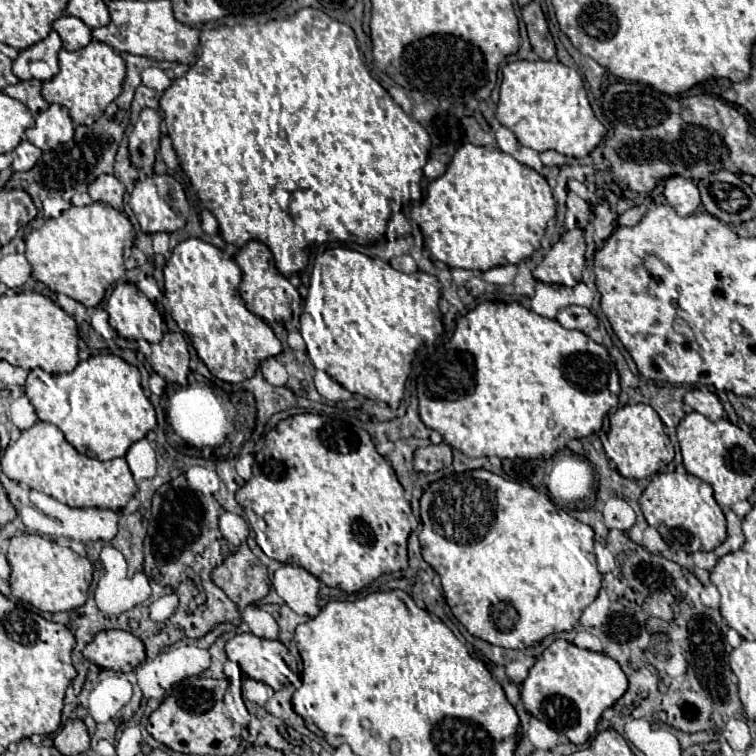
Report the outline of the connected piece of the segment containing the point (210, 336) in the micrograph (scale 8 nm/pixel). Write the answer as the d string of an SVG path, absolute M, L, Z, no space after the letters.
M188 238L180 242L172 250L172 256L164 268L164 292L172 318L176 320L180 330L188 334L192 346L196 348L198 358L206 364L210 374L216 376L218 380L232 382L232 384L252 378L260 368L260 362L278 356L282 352L282 342L274 336L272 328L244 306L238 292L240 282L242 282L242 270L238 268L238 264L232 258L224 258L222 250L200 238Z

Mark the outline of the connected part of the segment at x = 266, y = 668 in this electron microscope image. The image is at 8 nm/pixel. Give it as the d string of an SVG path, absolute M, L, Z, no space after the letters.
M236 634L226 644L228 660L236 662L252 680L264 682L274 690L284 690L294 682L290 668L284 664L282 650L286 646L280 640L266 640L254 634Z

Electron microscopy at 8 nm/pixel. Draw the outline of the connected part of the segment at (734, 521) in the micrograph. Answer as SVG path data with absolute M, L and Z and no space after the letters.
M726 508L724 514L726 514L726 520L728 520L728 538L726 538L724 544L720 544L720 546L714 550L714 554L716 554L718 558L724 556L724 554L728 554L728 552L736 552L736 550L740 550L742 544L744 544L742 516L734 514L730 508Z

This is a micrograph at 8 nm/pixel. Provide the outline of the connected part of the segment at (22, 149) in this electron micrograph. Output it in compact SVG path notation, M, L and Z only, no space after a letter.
M22 140L12 152L10 152L10 158L12 158L12 168L16 172L26 172L30 170L38 158L42 156L42 150L36 148L34 144L30 144L28 140Z

